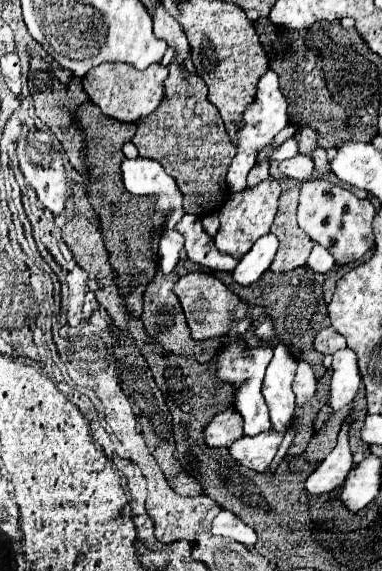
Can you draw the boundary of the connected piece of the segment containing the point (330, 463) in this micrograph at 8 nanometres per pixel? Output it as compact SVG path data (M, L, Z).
M349 421L341 427L335 449L325 457L325 461L305 481L305 489L309 493L319 495L319 493L325 493L325 491L331 491L331 489L339 487L345 481L349 469L353 467L353 457L351 457L351 451L349 451L347 431L349 431Z

